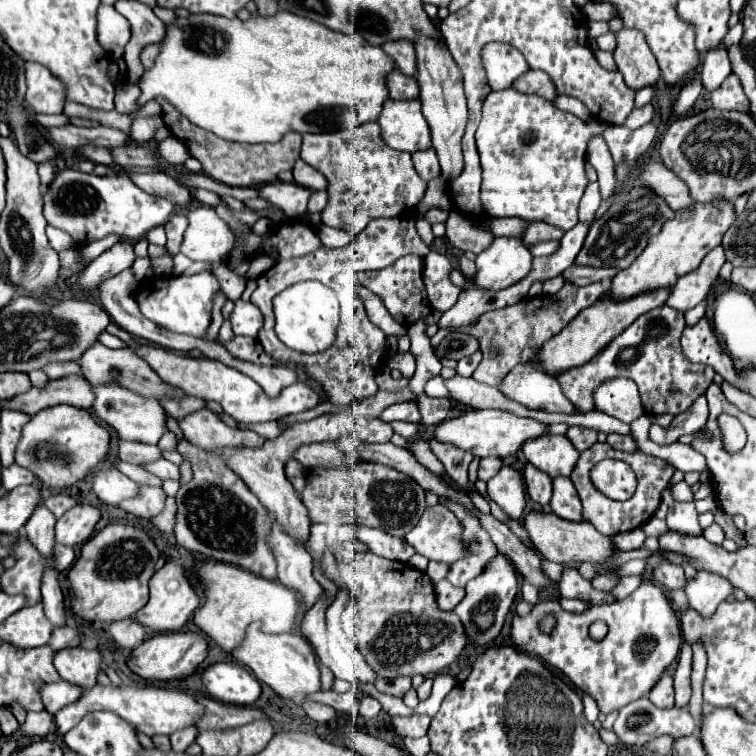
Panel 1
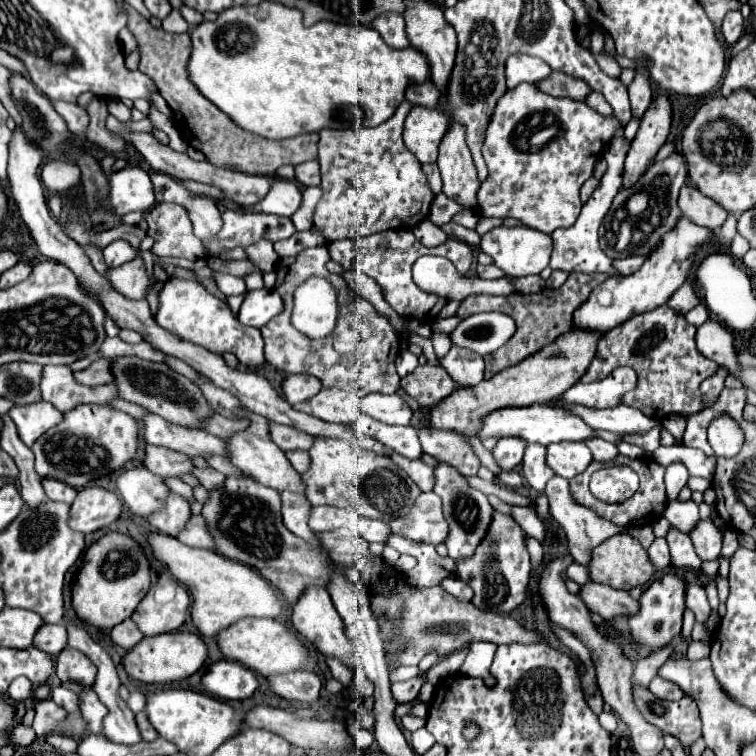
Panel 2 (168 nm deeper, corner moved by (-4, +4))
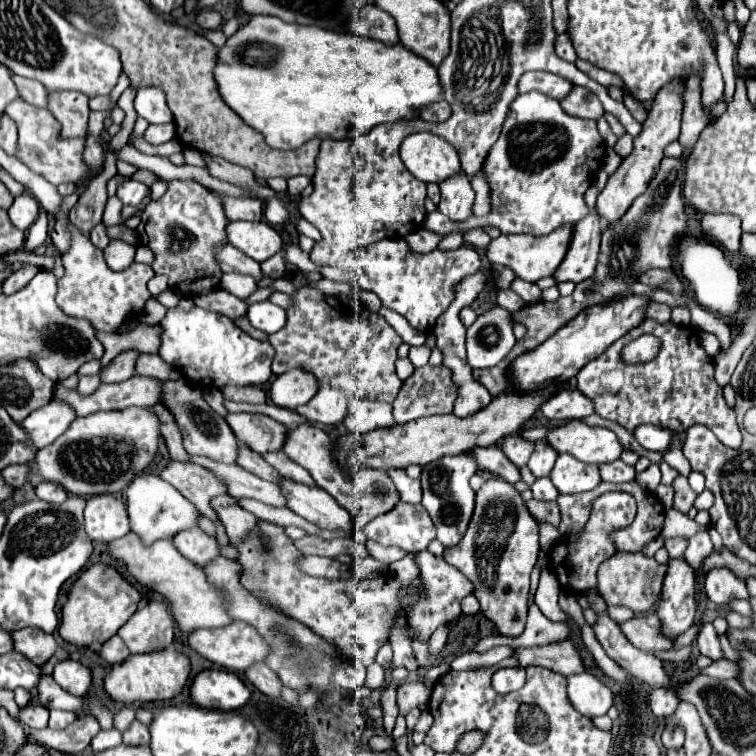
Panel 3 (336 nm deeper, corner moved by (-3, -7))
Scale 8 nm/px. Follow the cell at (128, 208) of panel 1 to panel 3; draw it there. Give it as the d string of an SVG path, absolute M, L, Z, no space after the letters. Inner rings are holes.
M126 180L120 188L118 188L118 198L124 200L126 206L140 206L142 200L150 196L150 188L142 182L134 182L134 180Z

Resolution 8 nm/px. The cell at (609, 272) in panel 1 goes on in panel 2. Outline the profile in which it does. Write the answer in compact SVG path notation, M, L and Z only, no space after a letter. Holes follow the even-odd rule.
M625 257L625 259L615 259L613 265L621 275L629 275L635 273L643 263L643 257Z

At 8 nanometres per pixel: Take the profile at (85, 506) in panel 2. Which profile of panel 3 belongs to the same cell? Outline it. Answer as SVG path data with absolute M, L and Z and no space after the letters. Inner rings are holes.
M116 496L88 498L84 520L86 520L86 534L96 542L112 542L130 532L124 500Z

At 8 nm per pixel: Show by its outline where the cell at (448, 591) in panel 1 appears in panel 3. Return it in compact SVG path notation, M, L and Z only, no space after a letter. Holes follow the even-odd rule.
M470 594L470 596L466 596L462 600L462 612L468 614L468 616L474 616L474 614L480 612L480 604L478 604L478 600L476 600L474 594Z

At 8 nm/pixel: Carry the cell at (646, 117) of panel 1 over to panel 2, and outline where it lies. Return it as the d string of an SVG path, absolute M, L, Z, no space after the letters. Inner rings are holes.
M523 83L515 89L509 89L497 101L485 133L483 157L489 167L489 177L479 187L481 215L499 219L515 217L527 227L533 227L543 233L553 233L555 229L571 227L581 213L579 189L593 175L593 167L599 161L601 151L621 127L623 123L615 121L613 115L599 115L581 101L551 97L547 93L541 93L531 83Z

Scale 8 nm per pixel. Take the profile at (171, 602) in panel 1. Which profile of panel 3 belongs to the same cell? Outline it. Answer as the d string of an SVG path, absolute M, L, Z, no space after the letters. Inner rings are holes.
M150 600L118 630L132 654L148 654L172 646L174 618L162 600Z

